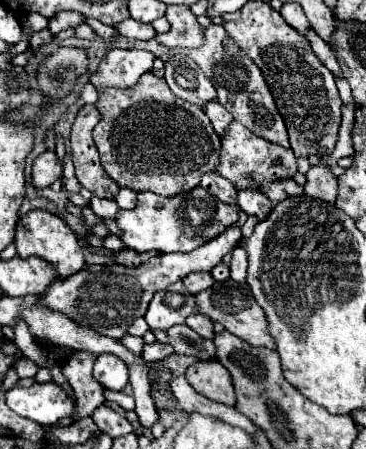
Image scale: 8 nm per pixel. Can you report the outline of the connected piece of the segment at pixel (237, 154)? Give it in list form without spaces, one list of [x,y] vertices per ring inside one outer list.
[[[232,121],[230,129],[226,129],[226,137],[222,137],[220,165],[216,173],[230,179],[236,185],[236,189],[258,189],[262,179],[292,177],[296,173],[296,157],[292,149],[284,149],[276,143],[270,143],[248,131],[242,123]]]

